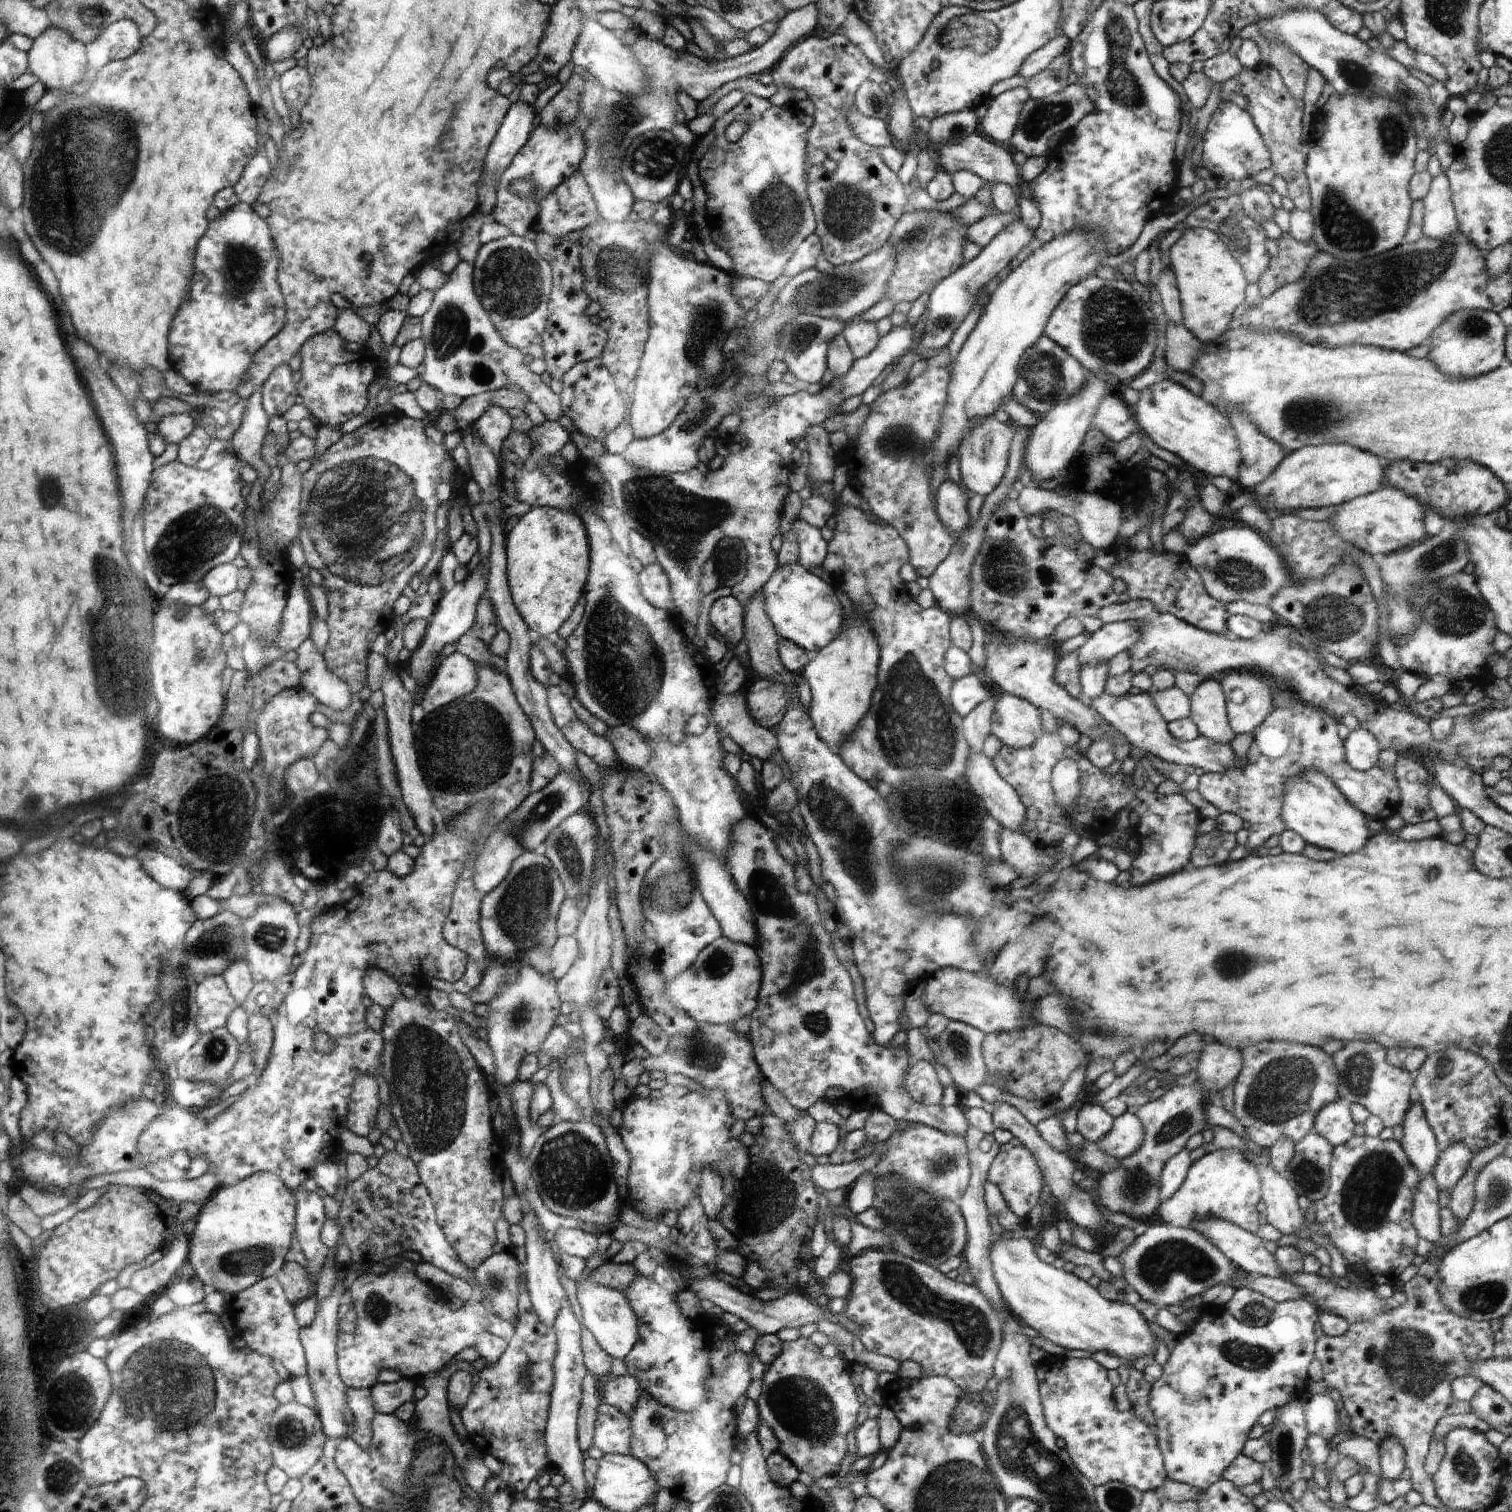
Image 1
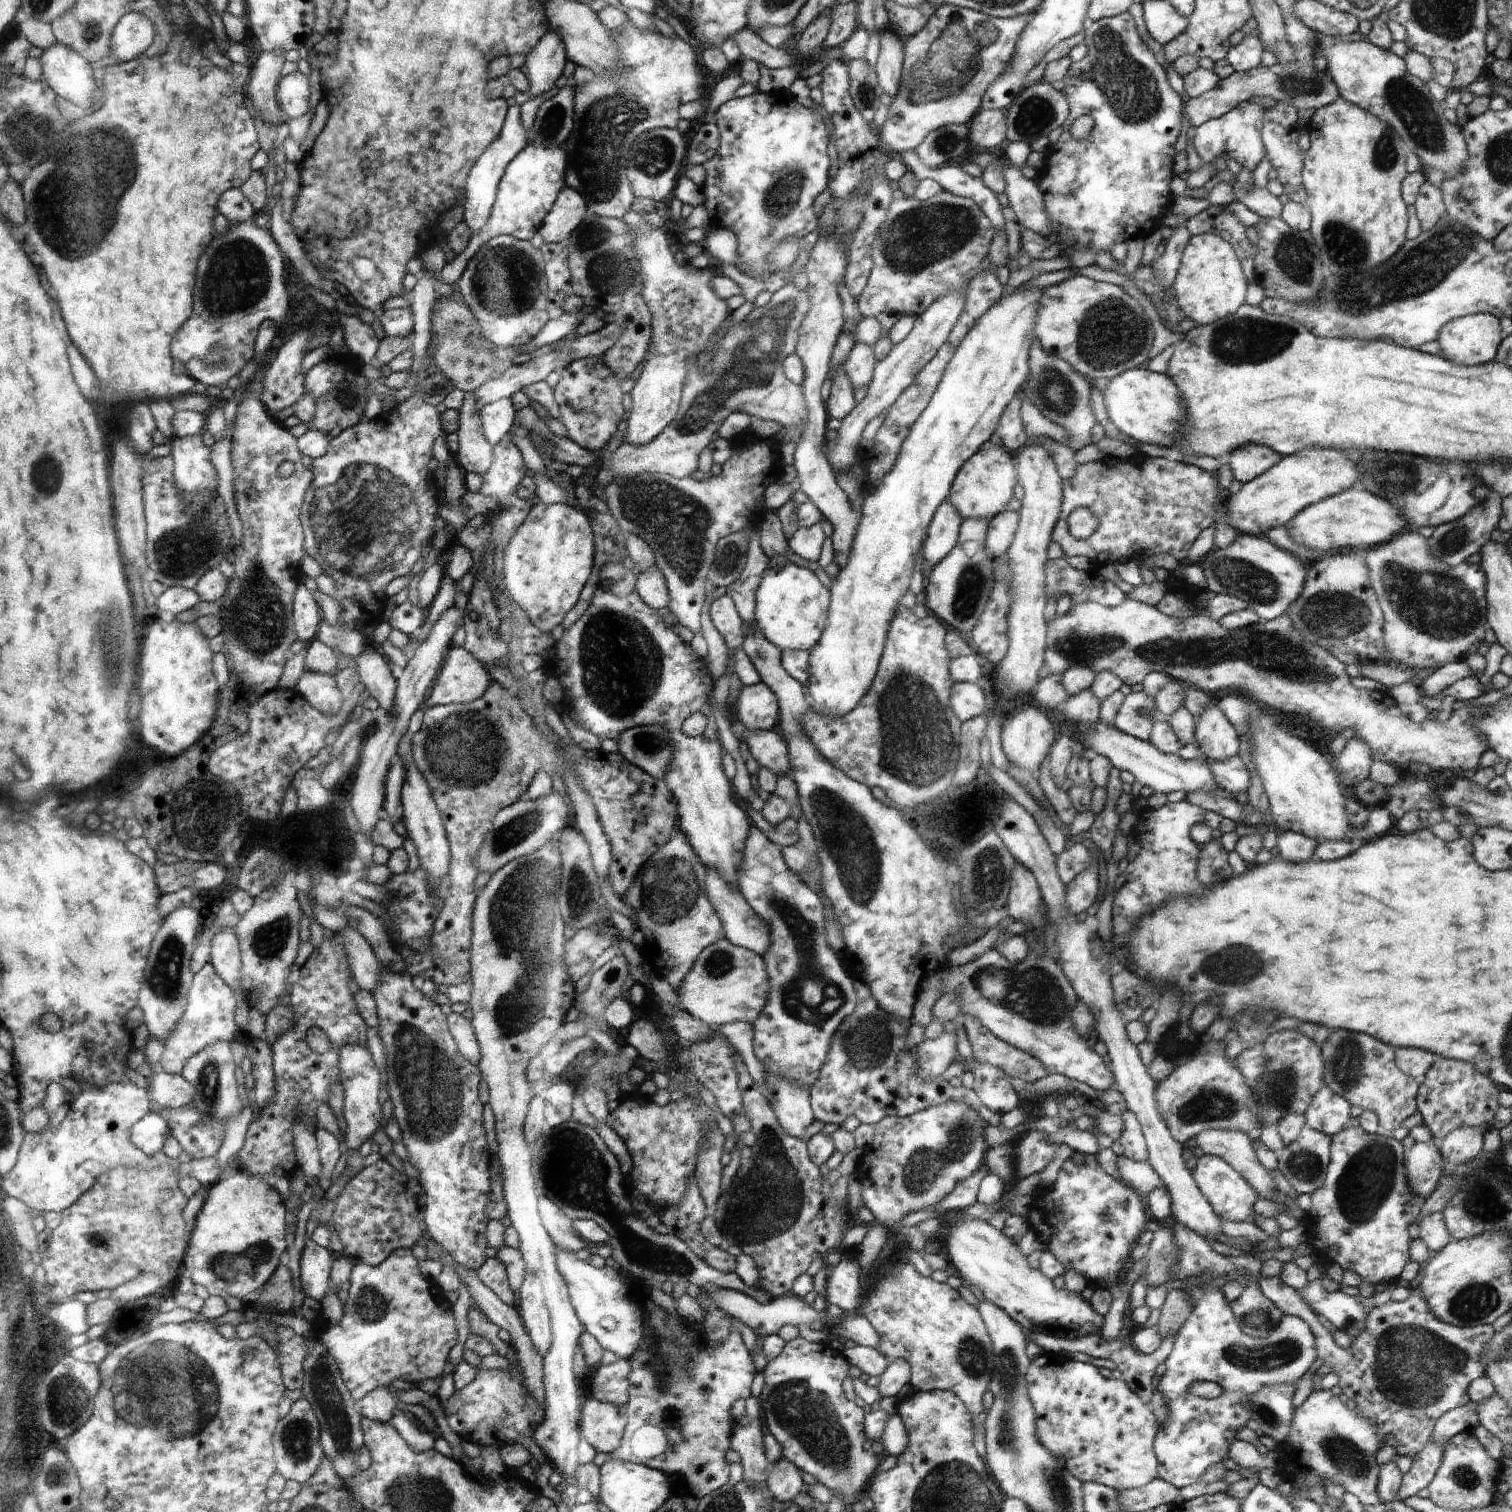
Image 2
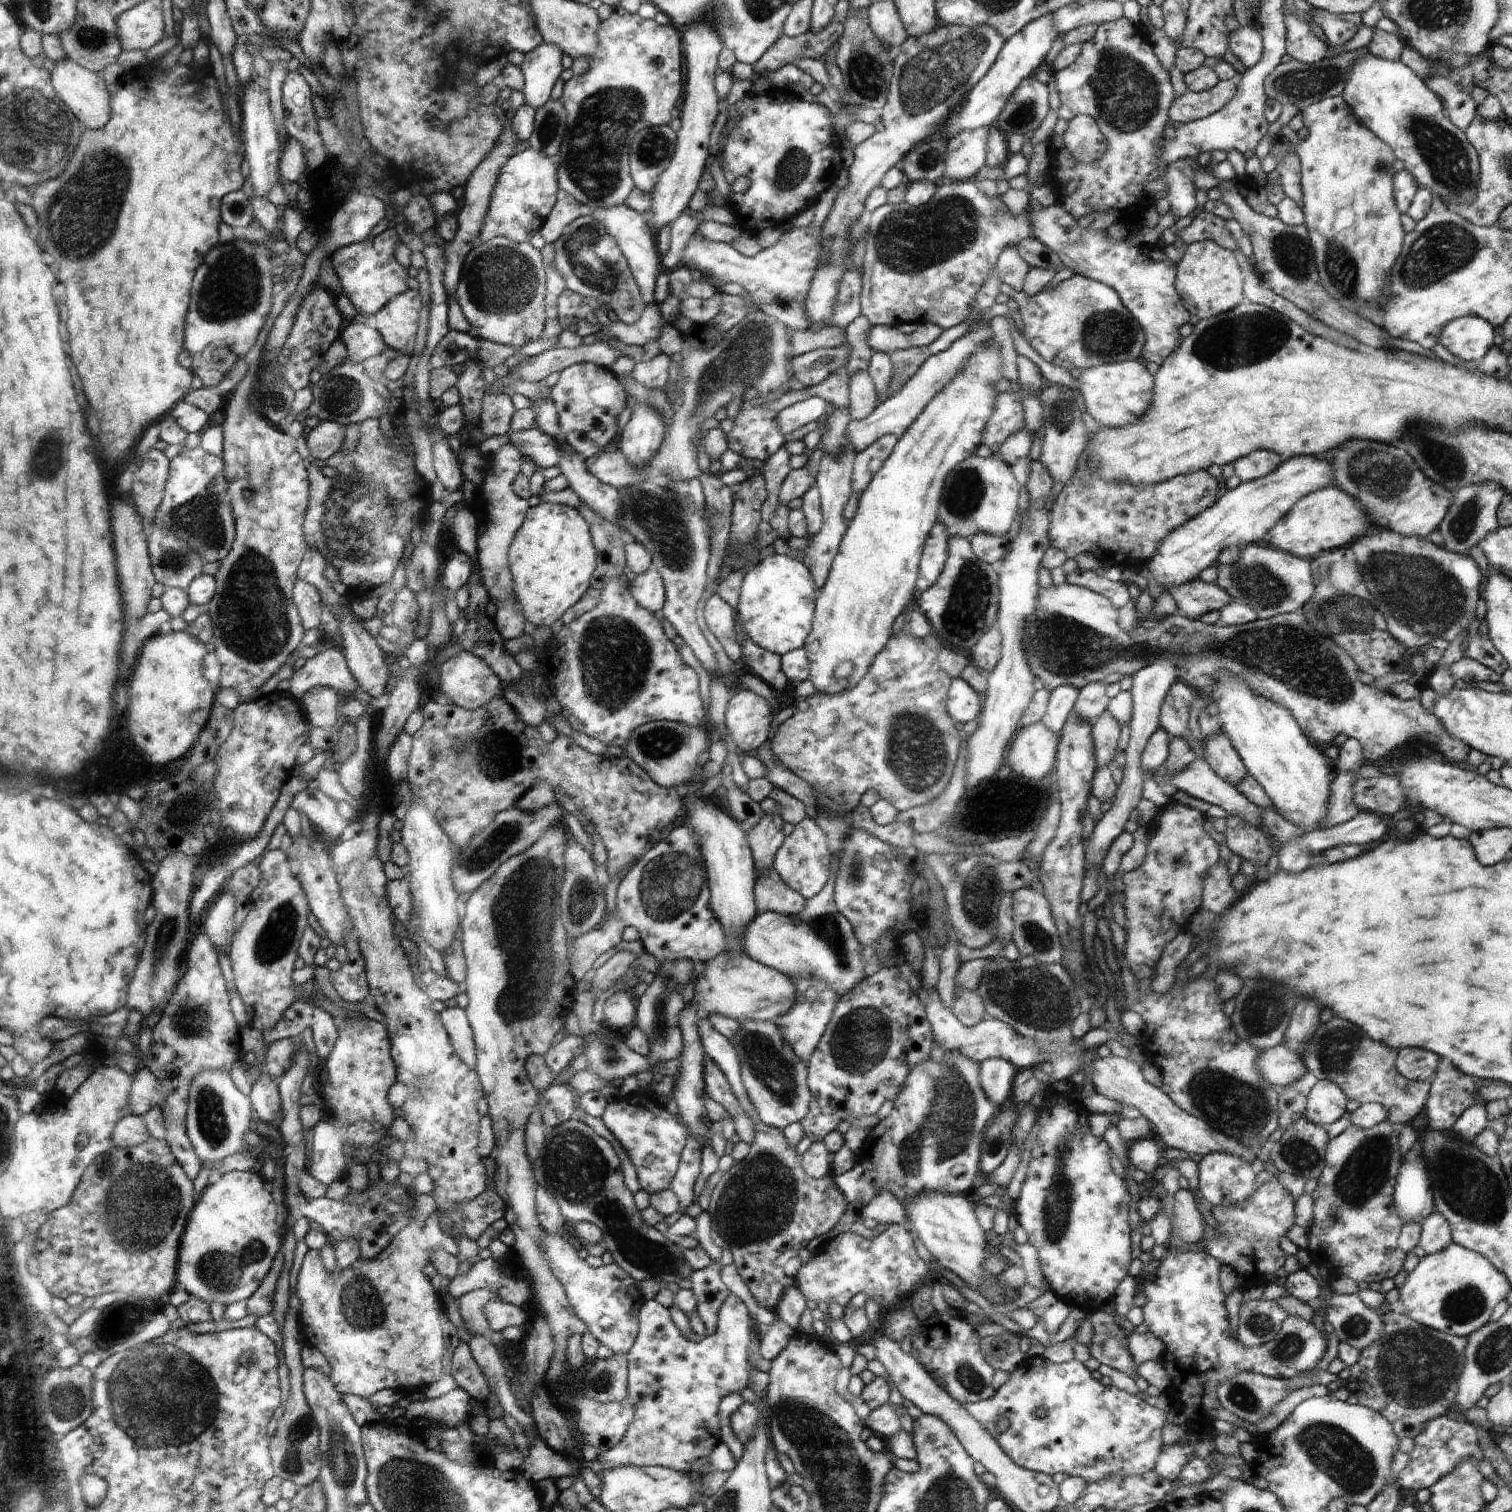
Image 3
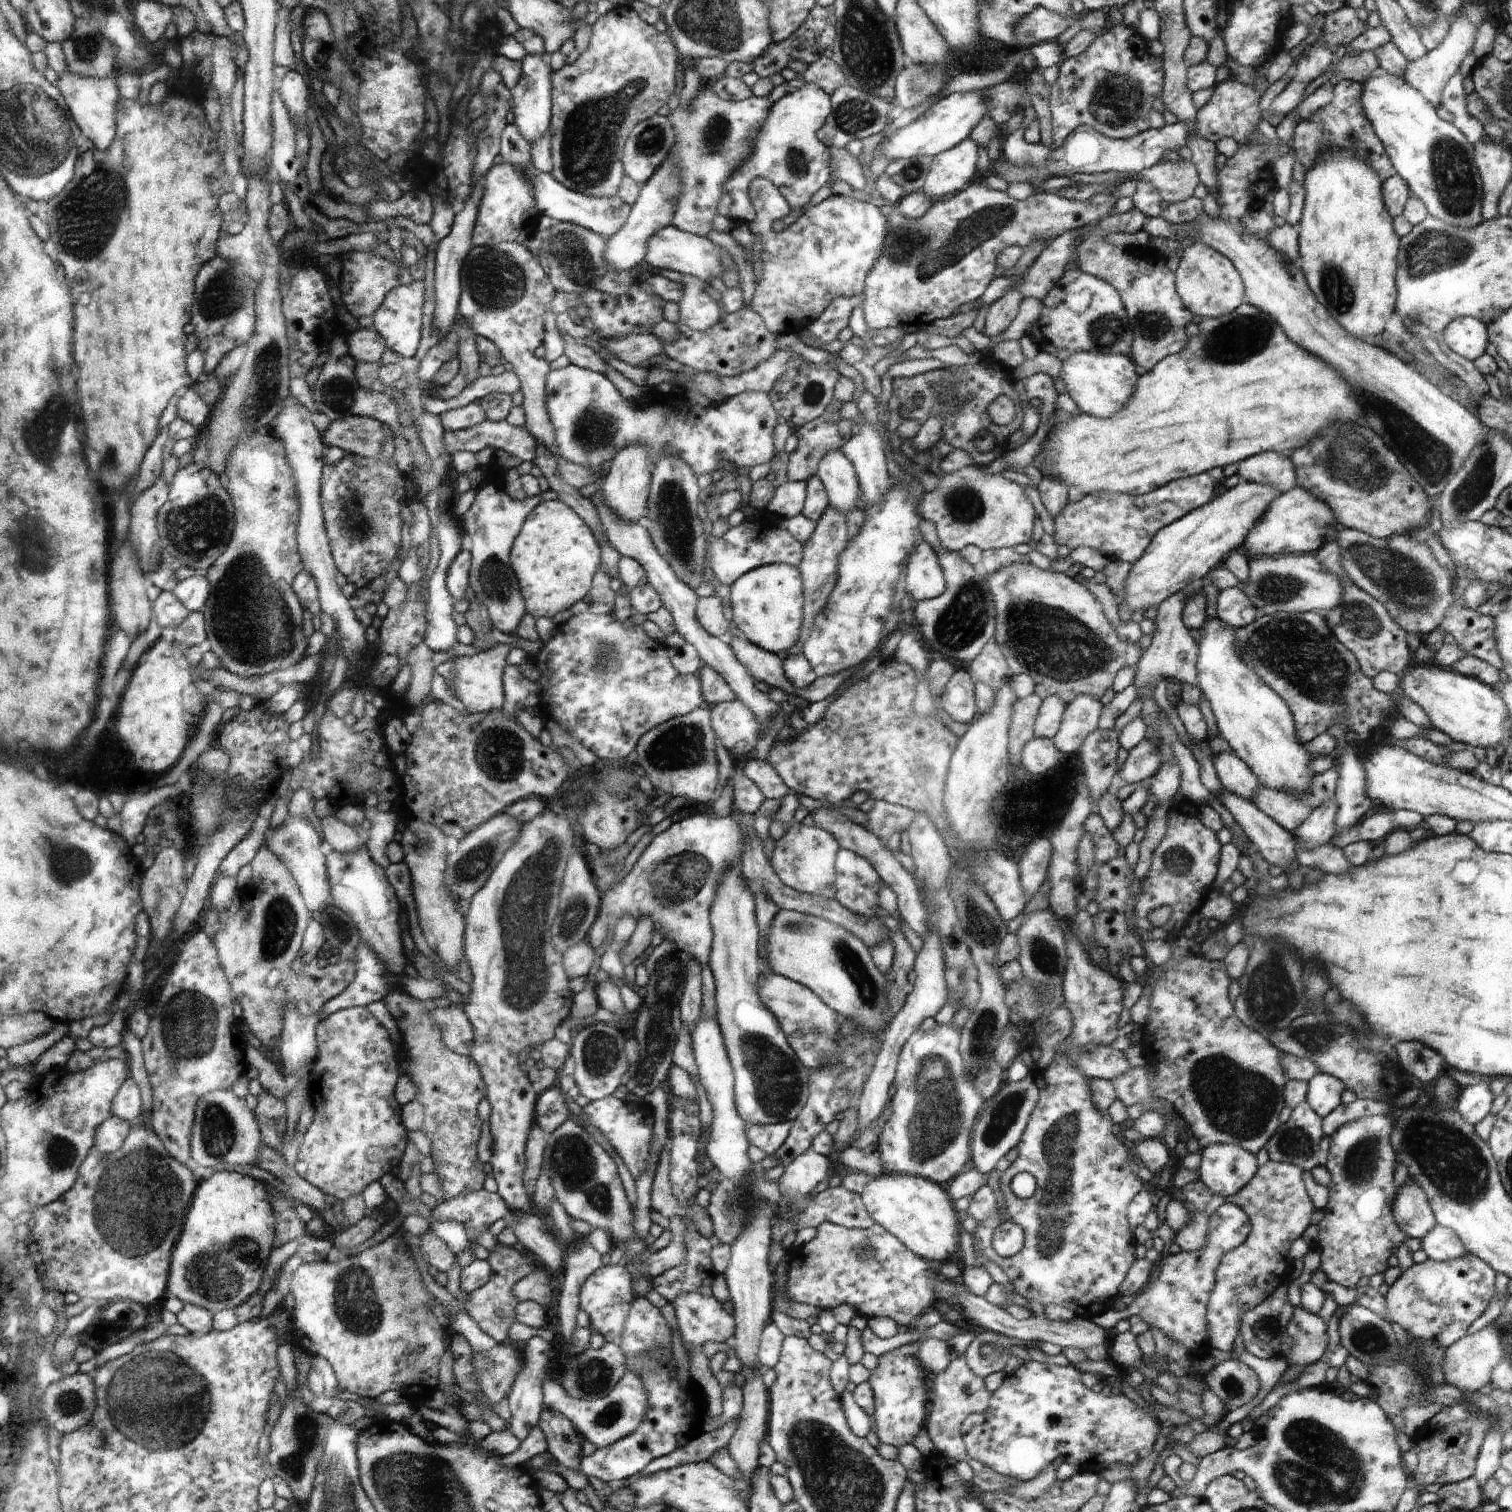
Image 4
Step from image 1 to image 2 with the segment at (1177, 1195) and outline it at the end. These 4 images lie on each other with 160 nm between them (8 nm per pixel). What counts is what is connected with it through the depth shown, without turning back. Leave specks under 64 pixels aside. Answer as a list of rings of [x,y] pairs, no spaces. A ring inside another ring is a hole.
[[[1204,1153],[1198,1159],[1197,1166],[1191,1175],[1204,1195],[1211,1204],[1214,1212],[1224,1220],[1250,1221],[1256,1215],[1252,1208],[1259,1198],[1257,1192],[1248,1184],[1248,1181],[1235,1168],[1232,1168],[1223,1158]]]

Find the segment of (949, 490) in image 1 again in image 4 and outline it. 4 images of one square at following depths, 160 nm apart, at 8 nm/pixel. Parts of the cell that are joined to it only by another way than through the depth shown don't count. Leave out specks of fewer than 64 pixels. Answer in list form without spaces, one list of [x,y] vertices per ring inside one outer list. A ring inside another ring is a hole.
[[[924,540],[911,554],[904,586],[915,602],[939,597],[946,590],[946,576],[938,563],[938,555]]]

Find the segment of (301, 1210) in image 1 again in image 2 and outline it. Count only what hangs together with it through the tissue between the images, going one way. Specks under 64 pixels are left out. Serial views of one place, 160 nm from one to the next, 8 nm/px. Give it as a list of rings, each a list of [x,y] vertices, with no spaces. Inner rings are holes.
[[[307,1238],[299,1264],[300,1288],[306,1296],[319,1301],[324,1298],[335,1255]]]

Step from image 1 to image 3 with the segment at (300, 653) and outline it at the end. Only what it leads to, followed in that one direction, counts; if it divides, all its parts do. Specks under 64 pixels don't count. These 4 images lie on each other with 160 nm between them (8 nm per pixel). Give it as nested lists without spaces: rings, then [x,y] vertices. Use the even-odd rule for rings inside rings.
[[[332,687],[311,688],[302,697],[313,725],[329,729],[340,716],[340,696]]]

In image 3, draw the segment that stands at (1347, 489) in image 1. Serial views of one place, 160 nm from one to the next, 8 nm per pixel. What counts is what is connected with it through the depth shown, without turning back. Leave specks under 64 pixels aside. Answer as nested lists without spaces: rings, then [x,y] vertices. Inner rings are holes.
[[[1298,455],[1284,461],[1278,468],[1275,468],[1270,474],[1257,478],[1256,480],[1241,482],[1236,488],[1228,489],[1224,495],[1219,495],[1216,502],[1206,510],[1203,510],[1198,516],[1192,517],[1182,526],[1173,530],[1167,537],[1159,542],[1154,556],[1146,564],[1148,572],[1164,588],[1172,585],[1179,585],[1189,580],[1198,579],[1202,570],[1217,564],[1217,558],[1221,550],[1236,545],[1240,548],[1247,544],[1260,543],[1267,540],[1270,529],[1284,517],[1285,514],[1302,497],[1306,497],[1314,491],[1332,487],[1335,484],[1335,466],[1319,456]]]

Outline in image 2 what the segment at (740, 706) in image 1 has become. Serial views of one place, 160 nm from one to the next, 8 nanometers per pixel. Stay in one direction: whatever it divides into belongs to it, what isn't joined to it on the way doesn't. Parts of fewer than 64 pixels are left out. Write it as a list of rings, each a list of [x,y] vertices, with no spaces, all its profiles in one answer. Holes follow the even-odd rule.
[[[772,729],[754,730],[754,732],[746,732],[744,736],[737,736],[737,740],[742,747],[750,750],[753,756],[753,765],[764,767],[776,773],[788,773],[788,757],[789,750],[786,750],[784,740],[774,734]]]

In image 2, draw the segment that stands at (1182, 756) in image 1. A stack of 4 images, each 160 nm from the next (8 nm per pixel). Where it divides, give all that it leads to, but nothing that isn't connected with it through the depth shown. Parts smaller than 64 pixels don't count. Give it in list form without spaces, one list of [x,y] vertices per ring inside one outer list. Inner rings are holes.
[[[1144,691],[1133,692],[1124,697],[1113,725],[1124,734],[1148,741],[1153,724],[1159,719],[1155,698],[1146,696]],[[1238,756],[1226,760],[1206,760],[1206,764],[1220,789],[1226,789],[1235,797],[1242,798],[1251,783],[1245,762]]]

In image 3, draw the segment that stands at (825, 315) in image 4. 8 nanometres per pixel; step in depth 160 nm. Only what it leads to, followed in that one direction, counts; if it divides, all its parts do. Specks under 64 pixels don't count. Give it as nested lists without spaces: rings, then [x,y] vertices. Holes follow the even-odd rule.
[[[852,266],[841,281],[837,306],[828,326],[845,329],[859,316],[862,309],[862,290],[863,274]]]

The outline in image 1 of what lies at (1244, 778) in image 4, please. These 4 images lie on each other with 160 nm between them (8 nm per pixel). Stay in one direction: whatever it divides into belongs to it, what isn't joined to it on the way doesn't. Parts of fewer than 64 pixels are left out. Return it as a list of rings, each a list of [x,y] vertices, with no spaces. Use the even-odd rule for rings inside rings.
[[[1208,677],[1193,690],[1190,718],[1196,723],[1200,735],[1213,741],[1230,743],[1235,737],[1229,725],[1227,702],[1218,678]]]

